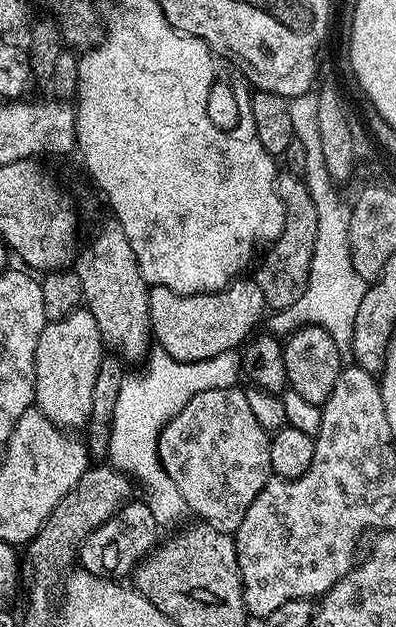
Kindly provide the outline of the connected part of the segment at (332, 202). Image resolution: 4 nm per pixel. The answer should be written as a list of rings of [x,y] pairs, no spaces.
[[[308,92],[290,99],[289,117],[293,123],[295,138],[302,143],[306,153],[305,170],[301,175],[307,183],[313,205],[317,208],[317,240],[313,240],[313,256],[309,264],[309,284],[301,292],[301,300],[287,310],[276,310],[266,319],[265,326],[276,336],[288,336],[303,326],[320,326],[333,338],[343,356],[350,355],[353,344],[353,324],[357,320],[357,308],[365,300],[368,282],[357,276],[353,268],[353,256],[349,244],[349,224],[352,203],[343,199],[337,183],[325,168],[325,155],[321,153],[321,131],[317,129],[318,93]]]

